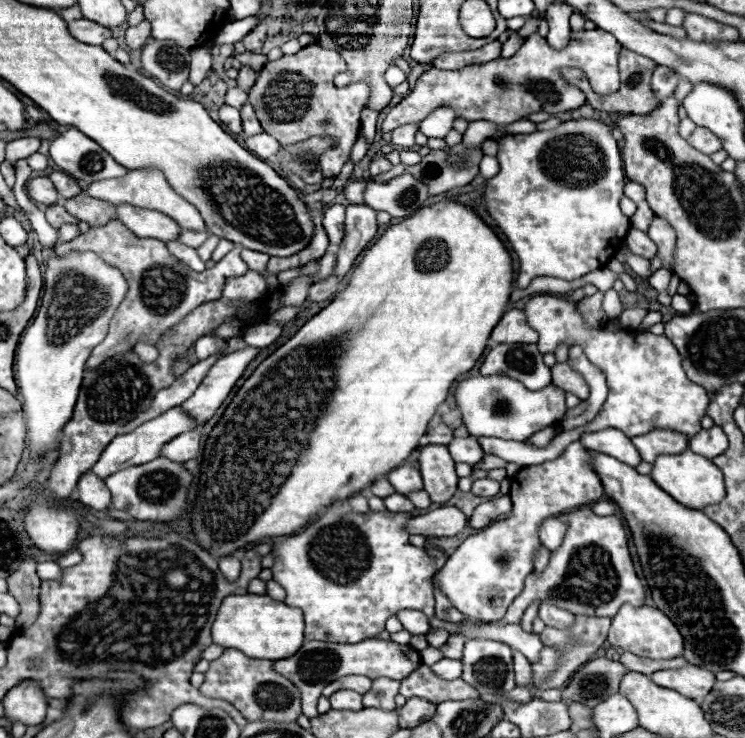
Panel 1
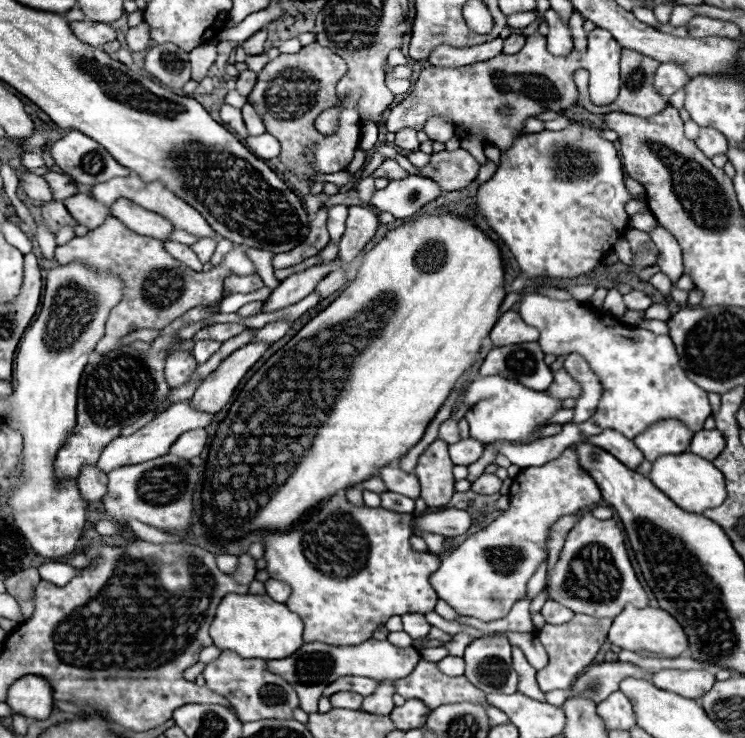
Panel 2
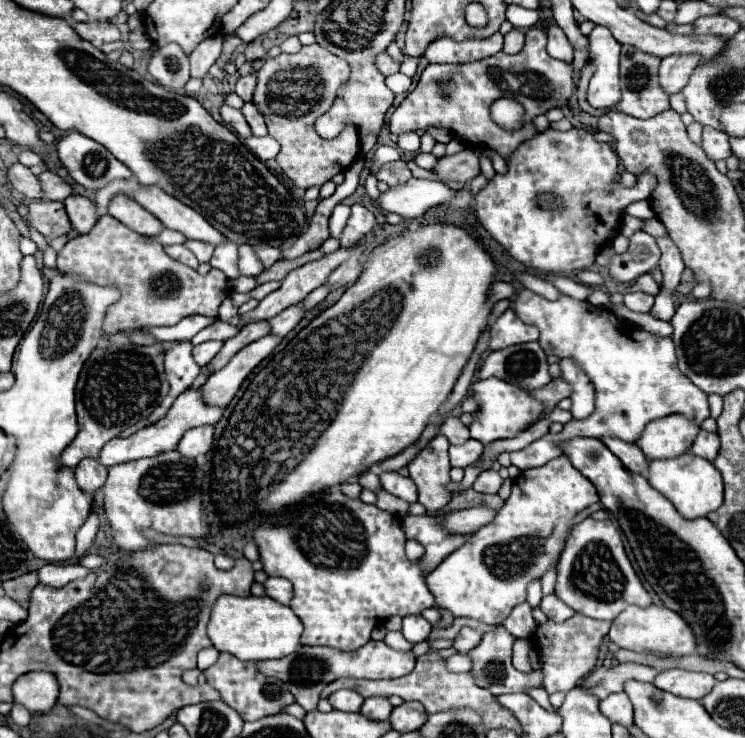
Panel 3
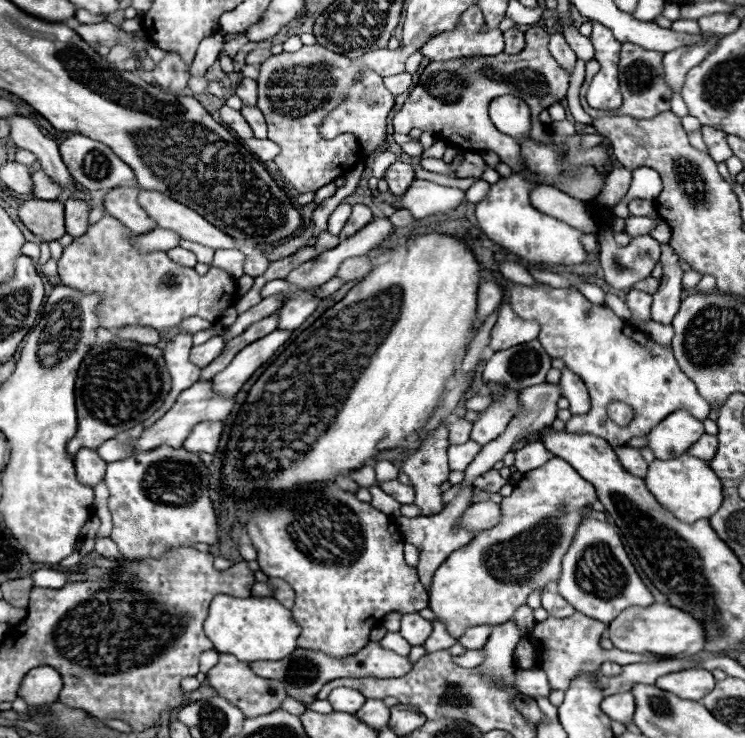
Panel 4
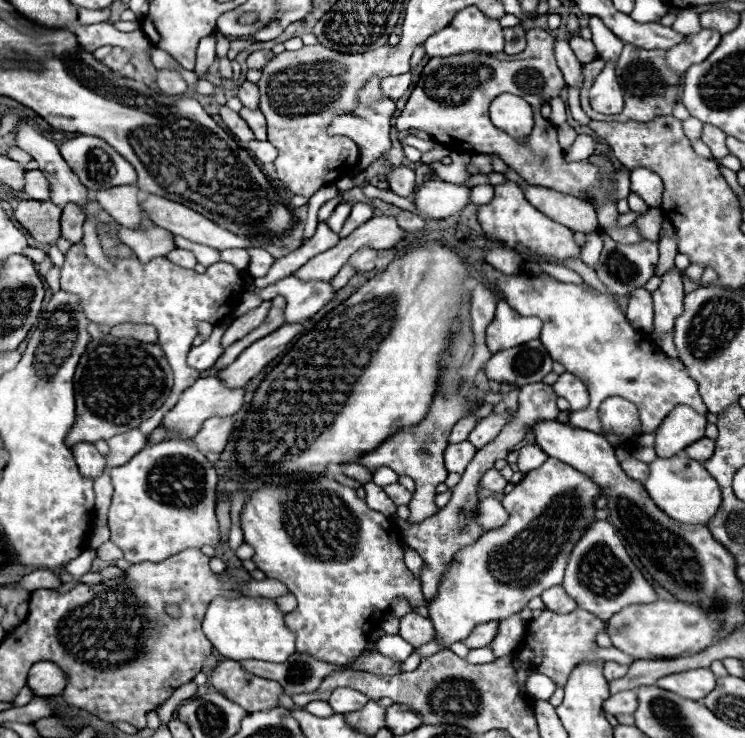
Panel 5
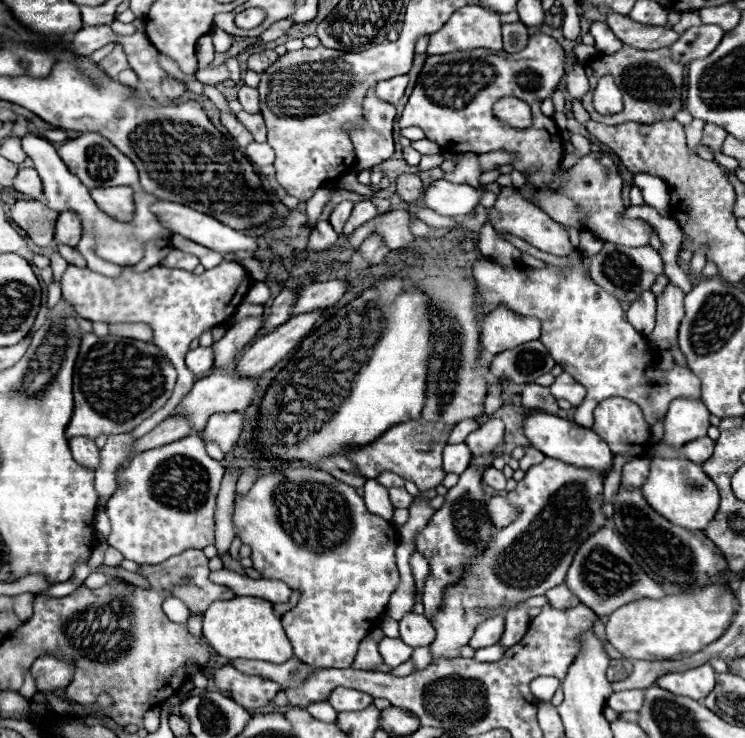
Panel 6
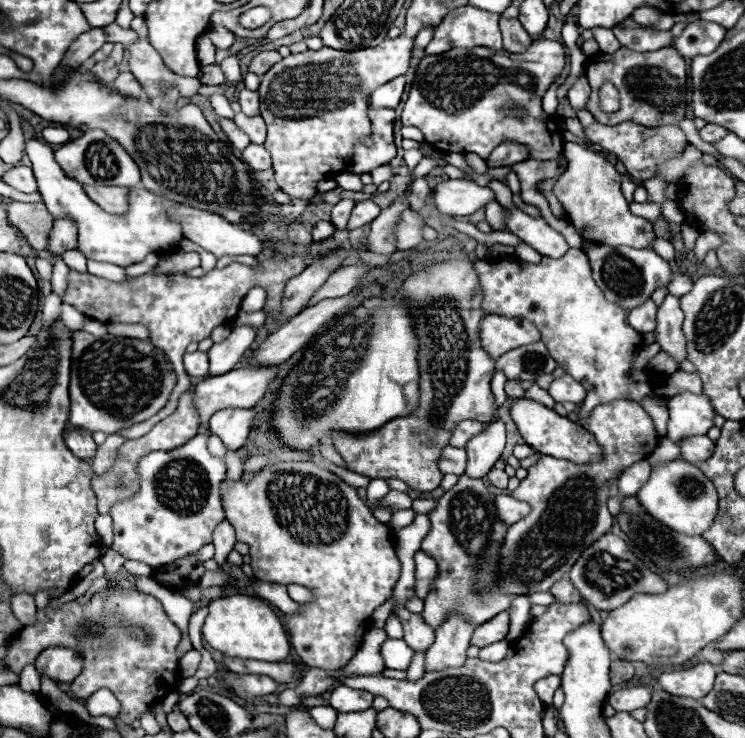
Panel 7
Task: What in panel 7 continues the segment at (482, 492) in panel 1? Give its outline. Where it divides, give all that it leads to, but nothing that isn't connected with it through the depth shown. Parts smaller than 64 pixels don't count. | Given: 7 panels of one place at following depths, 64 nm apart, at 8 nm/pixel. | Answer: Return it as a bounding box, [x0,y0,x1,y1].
[488,468,508,488]

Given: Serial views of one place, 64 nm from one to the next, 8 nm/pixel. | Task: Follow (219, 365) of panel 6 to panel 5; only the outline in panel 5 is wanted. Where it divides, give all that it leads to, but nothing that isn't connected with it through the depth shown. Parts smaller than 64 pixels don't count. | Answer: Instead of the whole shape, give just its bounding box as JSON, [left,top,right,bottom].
[222,300,272,348]

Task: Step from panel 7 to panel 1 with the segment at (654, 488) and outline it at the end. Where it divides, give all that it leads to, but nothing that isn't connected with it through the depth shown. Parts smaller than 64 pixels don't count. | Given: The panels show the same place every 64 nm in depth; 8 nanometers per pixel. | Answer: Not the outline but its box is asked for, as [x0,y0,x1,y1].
[650,450,726,510]

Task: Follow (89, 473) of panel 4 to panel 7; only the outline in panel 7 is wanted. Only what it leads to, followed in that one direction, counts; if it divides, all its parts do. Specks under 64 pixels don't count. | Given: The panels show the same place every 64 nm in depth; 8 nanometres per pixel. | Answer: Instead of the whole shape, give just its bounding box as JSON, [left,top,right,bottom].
[64,430,96,462]

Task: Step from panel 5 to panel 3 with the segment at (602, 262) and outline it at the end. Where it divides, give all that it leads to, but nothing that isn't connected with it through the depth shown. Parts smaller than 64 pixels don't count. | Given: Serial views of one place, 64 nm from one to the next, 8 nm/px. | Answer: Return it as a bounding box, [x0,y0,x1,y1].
[608,232,660,282]

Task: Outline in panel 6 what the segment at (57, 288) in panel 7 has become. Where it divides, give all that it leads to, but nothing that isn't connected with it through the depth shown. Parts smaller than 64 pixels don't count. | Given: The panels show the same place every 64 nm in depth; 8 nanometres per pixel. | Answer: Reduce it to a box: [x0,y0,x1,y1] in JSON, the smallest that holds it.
[50,252,68,280]

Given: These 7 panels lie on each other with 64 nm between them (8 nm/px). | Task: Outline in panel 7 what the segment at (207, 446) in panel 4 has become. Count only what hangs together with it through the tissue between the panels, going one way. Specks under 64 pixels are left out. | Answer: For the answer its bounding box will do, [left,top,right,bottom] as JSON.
[210,408,254,450]

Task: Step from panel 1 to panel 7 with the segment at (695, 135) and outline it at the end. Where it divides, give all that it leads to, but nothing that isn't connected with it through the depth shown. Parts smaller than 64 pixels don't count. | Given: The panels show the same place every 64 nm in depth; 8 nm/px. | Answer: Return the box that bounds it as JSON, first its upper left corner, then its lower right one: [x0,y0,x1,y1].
[700,124,728,144]

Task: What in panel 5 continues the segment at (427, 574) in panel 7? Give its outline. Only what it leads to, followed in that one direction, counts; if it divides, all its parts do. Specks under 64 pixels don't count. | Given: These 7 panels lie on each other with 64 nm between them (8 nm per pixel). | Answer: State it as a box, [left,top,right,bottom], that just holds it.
[406,548,422,576]

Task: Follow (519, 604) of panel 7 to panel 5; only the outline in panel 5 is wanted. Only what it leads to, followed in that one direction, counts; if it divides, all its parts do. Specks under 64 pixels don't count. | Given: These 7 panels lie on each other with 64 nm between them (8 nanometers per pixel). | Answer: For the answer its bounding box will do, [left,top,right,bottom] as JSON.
[490,614,526,658]

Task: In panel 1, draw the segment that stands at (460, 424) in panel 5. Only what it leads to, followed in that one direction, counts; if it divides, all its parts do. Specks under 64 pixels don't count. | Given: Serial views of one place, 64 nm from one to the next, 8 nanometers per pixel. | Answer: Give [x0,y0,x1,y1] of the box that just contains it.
[426,424,454,444]

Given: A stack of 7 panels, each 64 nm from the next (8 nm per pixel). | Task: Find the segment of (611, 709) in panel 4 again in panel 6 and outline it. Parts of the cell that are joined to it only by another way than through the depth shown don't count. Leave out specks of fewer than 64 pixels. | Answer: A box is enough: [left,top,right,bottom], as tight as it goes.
[606,690,644,712]

